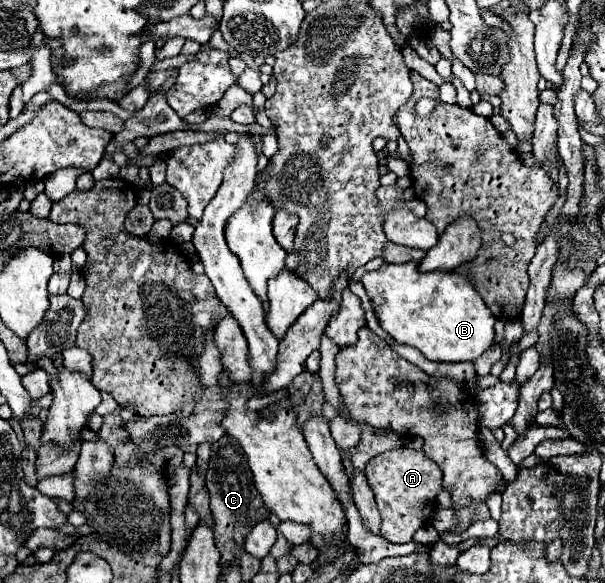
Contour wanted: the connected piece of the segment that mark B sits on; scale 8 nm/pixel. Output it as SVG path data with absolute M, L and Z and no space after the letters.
M384 263L380 269L364 273L362 285L372 299L382 329L388 331L396 343L418 349L430 361L444 361L444 363L474 361L494 343L496 319L492 311L488 311L488 307L484 305L480 293L476 293L472 281L468 281L466 277L460 277L452 271L420 273L416 263L402 263L402 265Z

